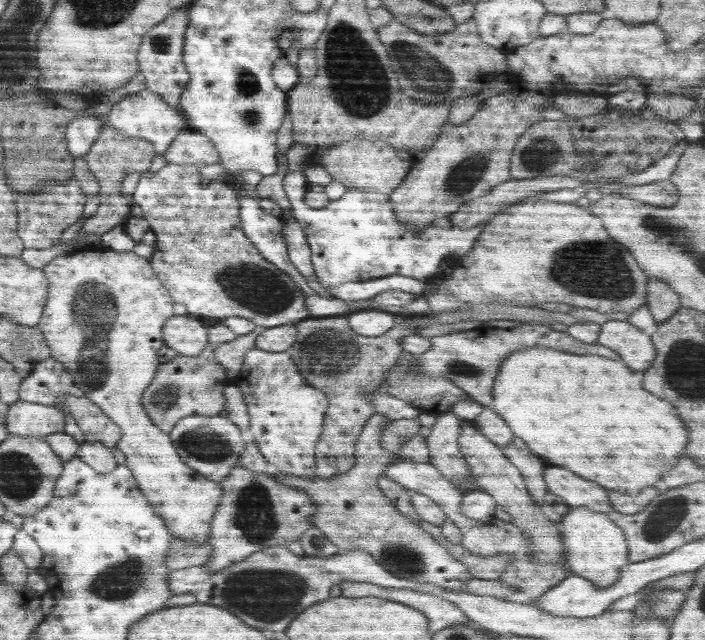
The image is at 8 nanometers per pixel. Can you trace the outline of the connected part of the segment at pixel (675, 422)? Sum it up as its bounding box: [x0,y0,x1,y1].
[487,347,688,494]

